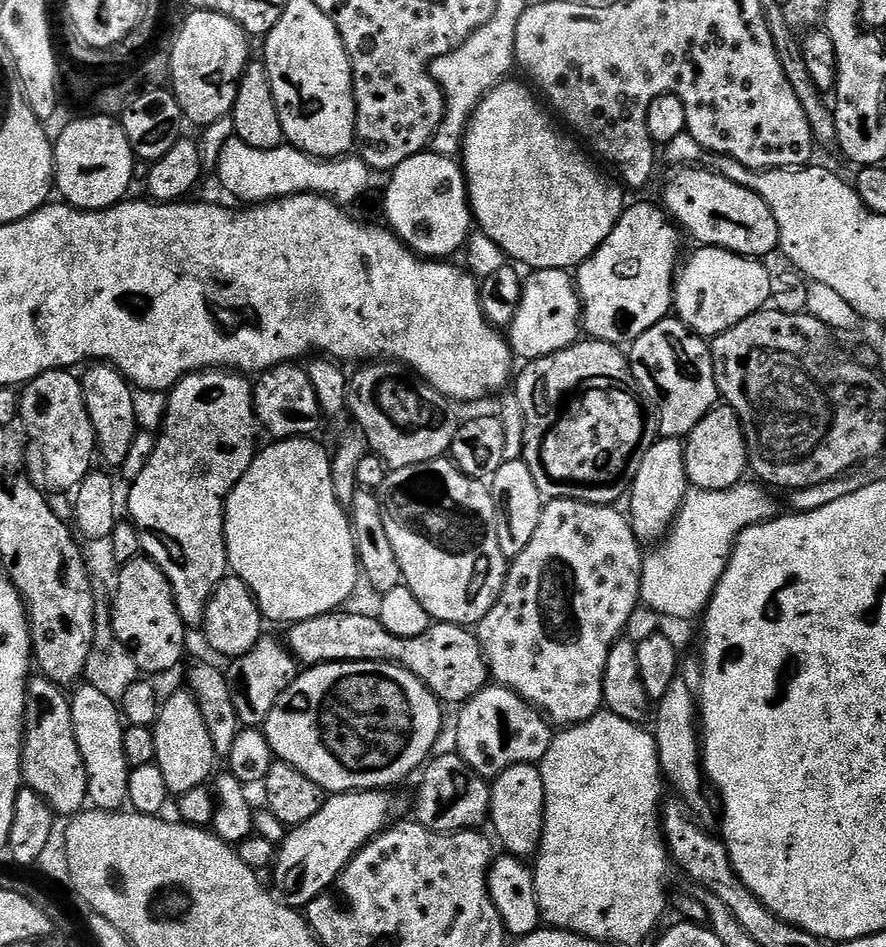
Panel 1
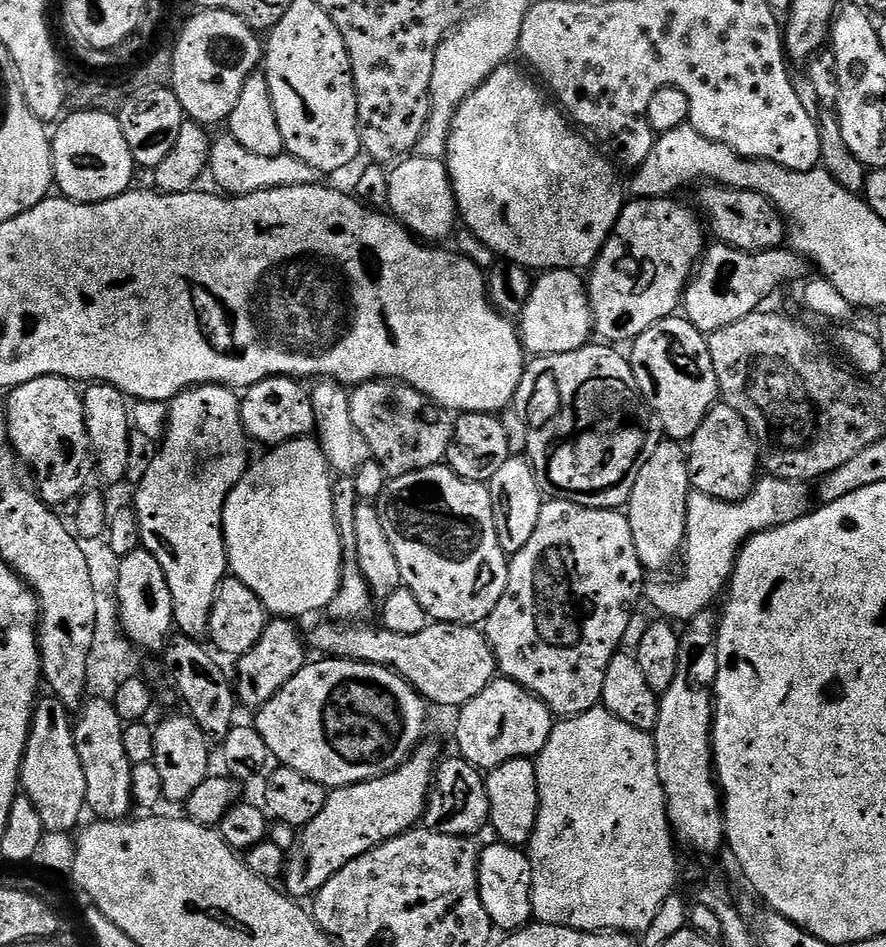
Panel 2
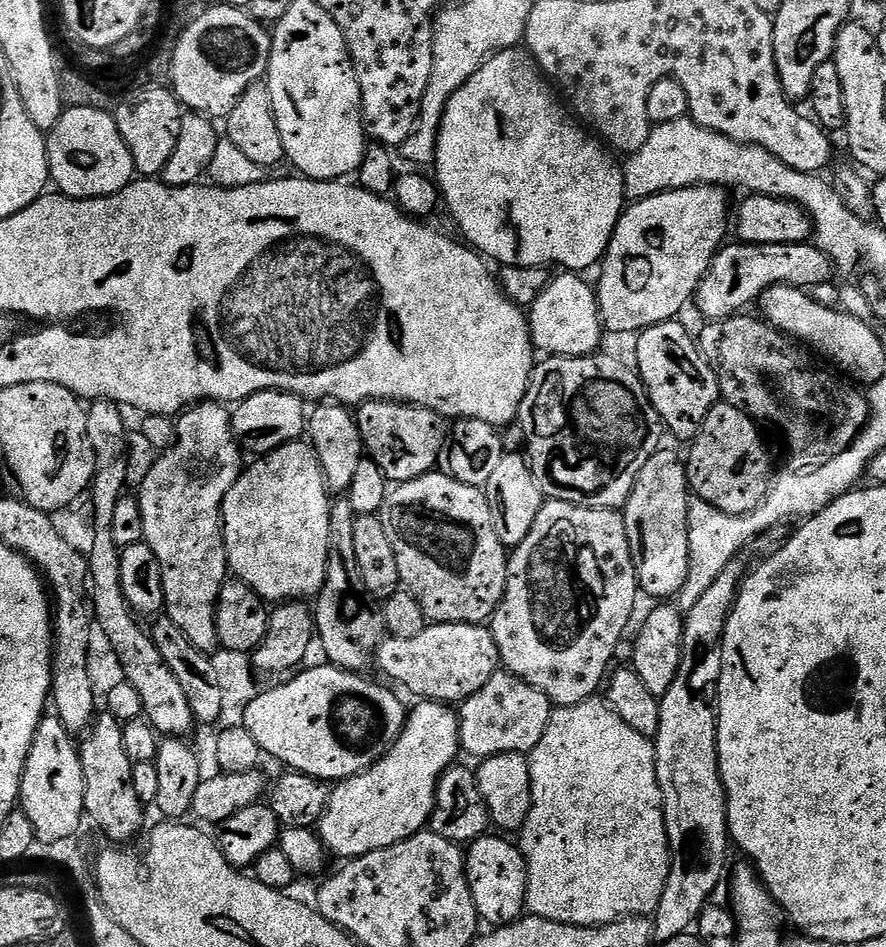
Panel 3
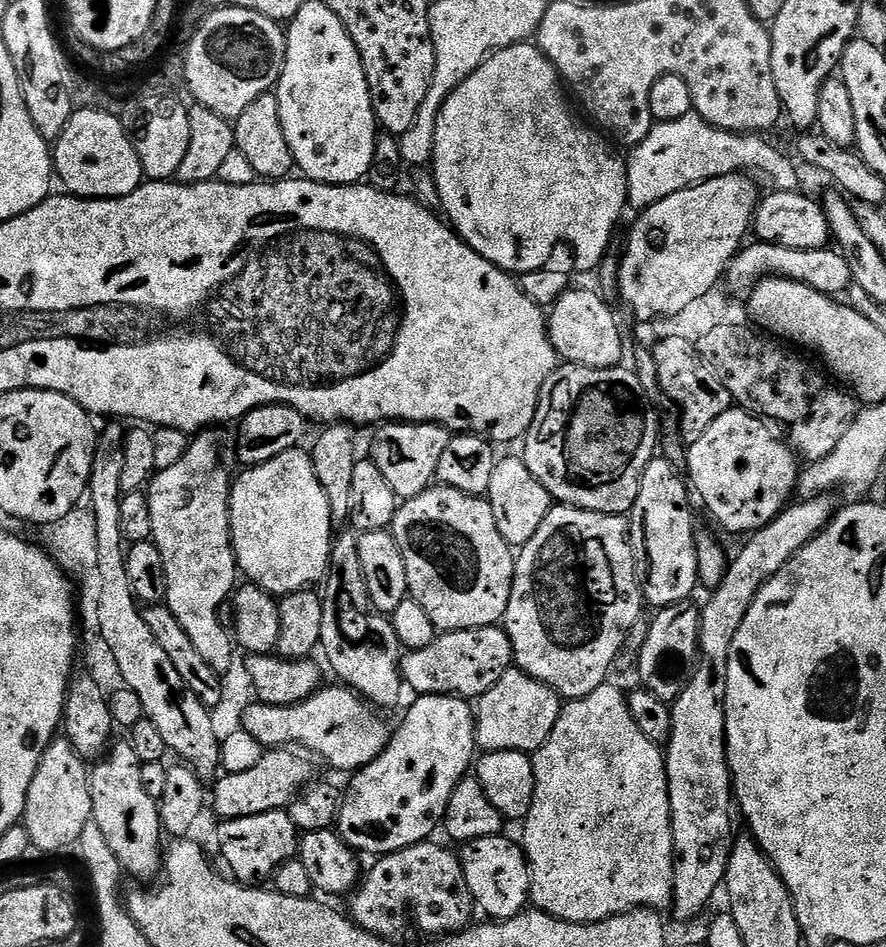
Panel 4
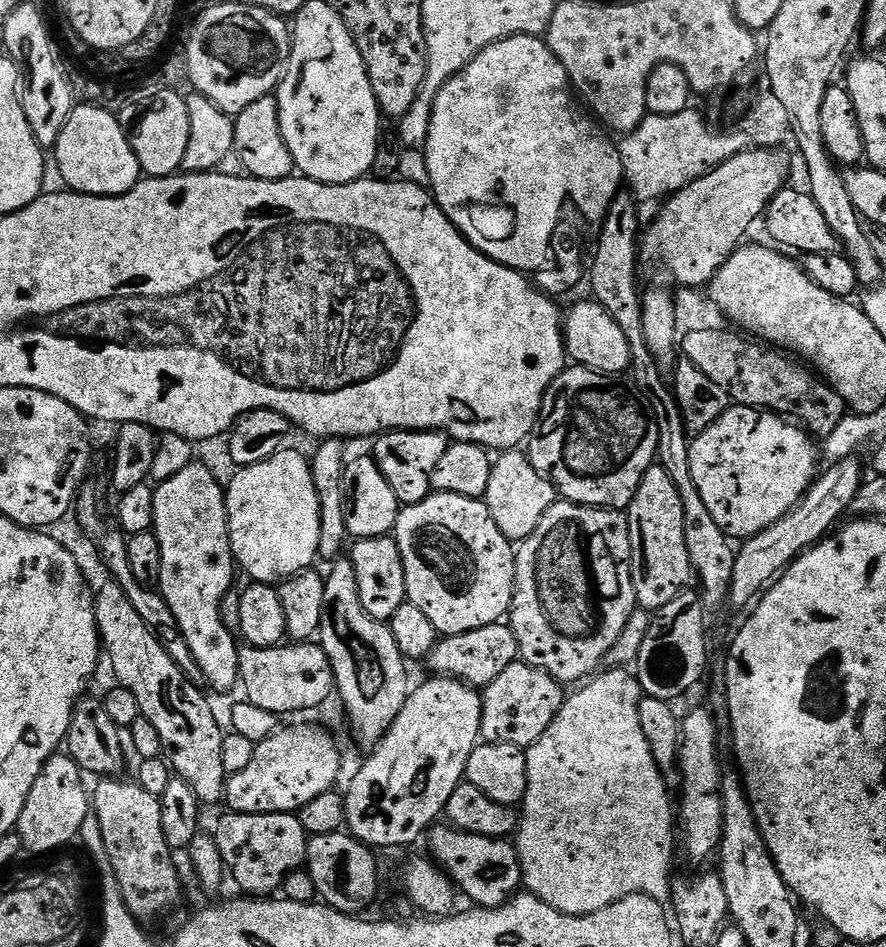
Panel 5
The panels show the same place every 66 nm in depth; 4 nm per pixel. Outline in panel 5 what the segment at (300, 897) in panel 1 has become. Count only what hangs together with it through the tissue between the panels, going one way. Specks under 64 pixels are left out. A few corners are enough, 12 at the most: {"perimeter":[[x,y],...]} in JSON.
{"perimeter":[[411,689],[344,796],[346,828],[400,848],[445,815],[481,743],[481,693]]}

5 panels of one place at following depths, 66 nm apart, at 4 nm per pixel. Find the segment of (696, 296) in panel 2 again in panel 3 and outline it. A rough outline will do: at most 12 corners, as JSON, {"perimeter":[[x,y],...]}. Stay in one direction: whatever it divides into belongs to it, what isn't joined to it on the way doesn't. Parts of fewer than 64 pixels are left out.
{"perimeter":[[729,243],[694,304],[727,320],[778,284],[834,276],[815,243]]}

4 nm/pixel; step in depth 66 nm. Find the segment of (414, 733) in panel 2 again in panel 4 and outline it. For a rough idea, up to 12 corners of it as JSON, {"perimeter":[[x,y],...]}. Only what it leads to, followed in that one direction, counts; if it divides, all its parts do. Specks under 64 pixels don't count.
{"perimeter":[[347,686],[299,704],[253,702],[242,731],[265,749],[301,744],[347,774],[390,739]]}

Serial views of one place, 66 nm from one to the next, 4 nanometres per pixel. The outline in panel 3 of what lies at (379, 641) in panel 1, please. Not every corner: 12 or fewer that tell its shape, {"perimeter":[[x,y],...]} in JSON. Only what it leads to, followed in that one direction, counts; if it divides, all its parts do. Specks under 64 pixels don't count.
{"perimeter":[[432,622],[375,649],[393,685],[459,706],[502,668],[491,627]]}

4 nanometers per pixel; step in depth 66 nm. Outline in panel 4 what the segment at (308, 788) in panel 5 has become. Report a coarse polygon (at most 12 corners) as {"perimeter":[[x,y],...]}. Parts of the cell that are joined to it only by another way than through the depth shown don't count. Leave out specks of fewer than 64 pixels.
{"perimeter":[[292,750],[210,788],[221,821],[287,809],[309,783]]}

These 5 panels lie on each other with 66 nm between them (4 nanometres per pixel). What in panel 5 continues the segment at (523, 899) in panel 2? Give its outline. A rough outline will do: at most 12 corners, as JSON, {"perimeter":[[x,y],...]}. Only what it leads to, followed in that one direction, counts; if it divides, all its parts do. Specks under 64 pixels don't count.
{"perimeter":[[430,832],[435,863],[473,905],[517,895],[520,859],[507,839]]}

